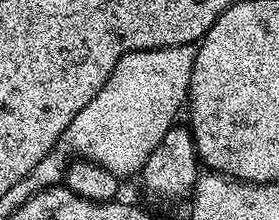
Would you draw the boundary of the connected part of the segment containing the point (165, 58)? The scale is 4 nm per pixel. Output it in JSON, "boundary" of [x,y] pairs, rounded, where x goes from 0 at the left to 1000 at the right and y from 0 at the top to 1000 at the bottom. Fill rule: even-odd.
{"boundary":[[[631,205],[595,223],[516,223],[441,250],[398,323],[384,377],[254,541],[226,627],[226,659],[262,691],[265,718],[294,732],[323,732],[384,777],[409,786],[419,809],[448,814],[459,786],[502,791],[505,768],[527,741],[527,705],[570,668],[570,632],[599,614],[599,595],[638,545],[634,509],[656,495],[656,427],[677,395],[677,318],[699,286],[706,205]]]}

